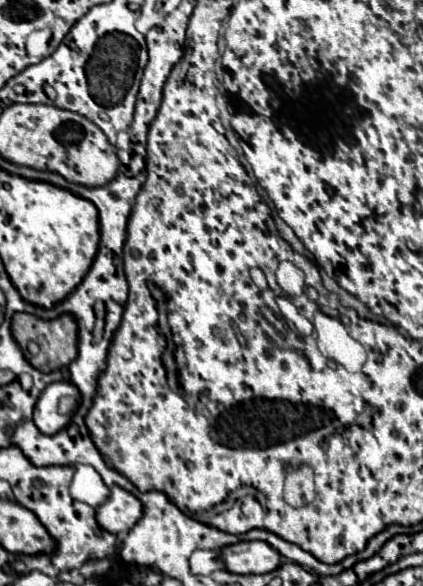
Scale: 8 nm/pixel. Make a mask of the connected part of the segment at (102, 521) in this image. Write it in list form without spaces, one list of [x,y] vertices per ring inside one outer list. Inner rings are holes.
[[[111,487],[109,499],[95,509],[95,519],[101,529],[119,535],[127,533],[143,515],[143,505],[121,487]]]

